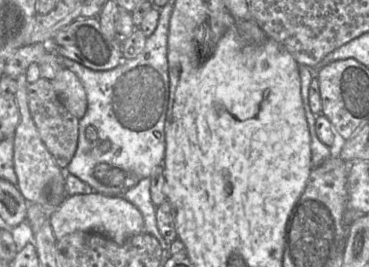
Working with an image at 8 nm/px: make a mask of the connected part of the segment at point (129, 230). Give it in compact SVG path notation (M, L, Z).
M96 191L67 196L52 213L50 223L56 240L76 231L91 231L121 245L129 237L144 231L143 216L132 203L122 195L107 196Z

